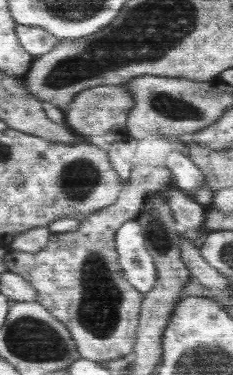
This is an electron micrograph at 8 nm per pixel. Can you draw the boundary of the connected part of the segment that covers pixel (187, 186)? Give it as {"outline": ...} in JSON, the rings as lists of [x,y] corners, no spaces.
{"outline":[[[168,154],[166,166],[172,172],[175,188],[191,193],[198,188],[207,186],[205,176],[202,174],[200,168],[196,167],[186,156]]]}

